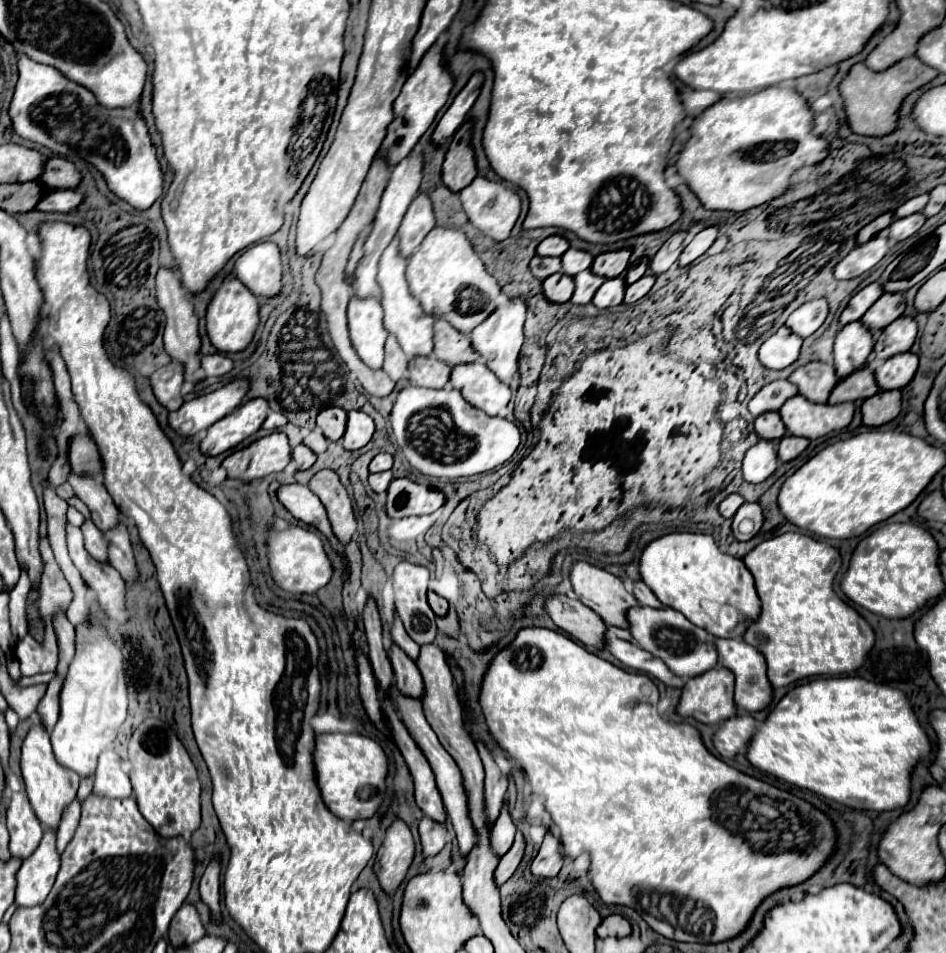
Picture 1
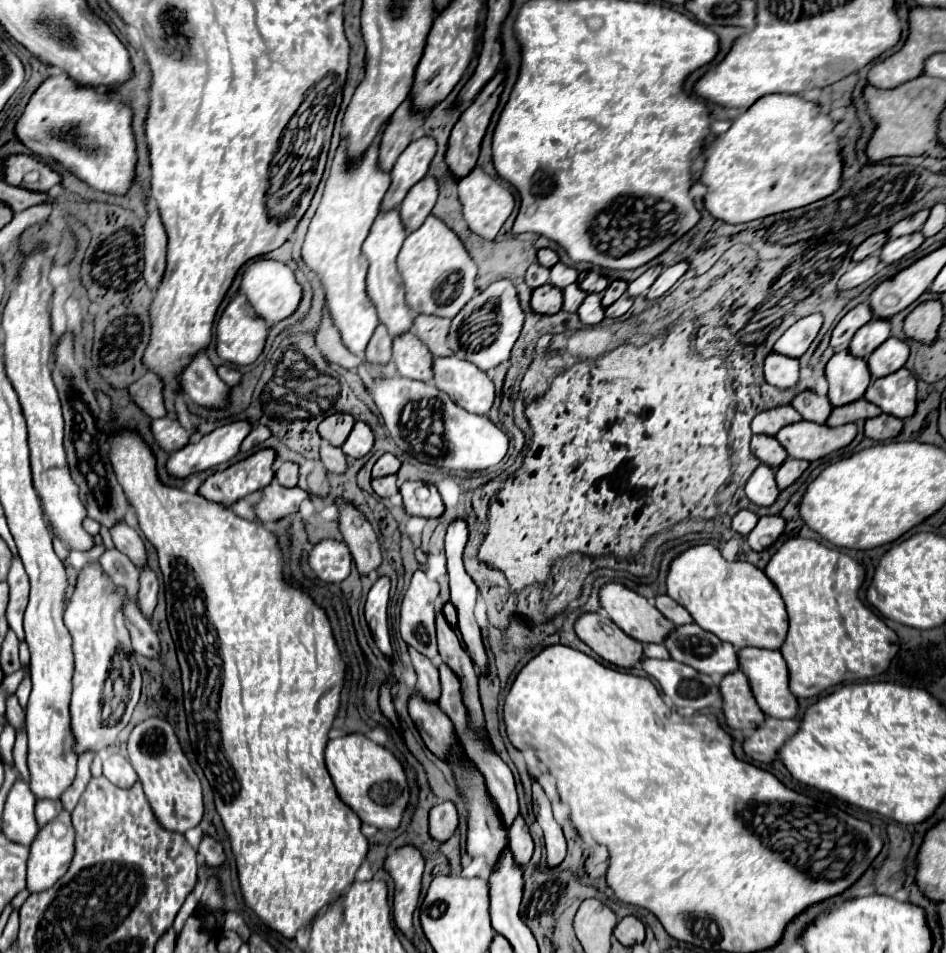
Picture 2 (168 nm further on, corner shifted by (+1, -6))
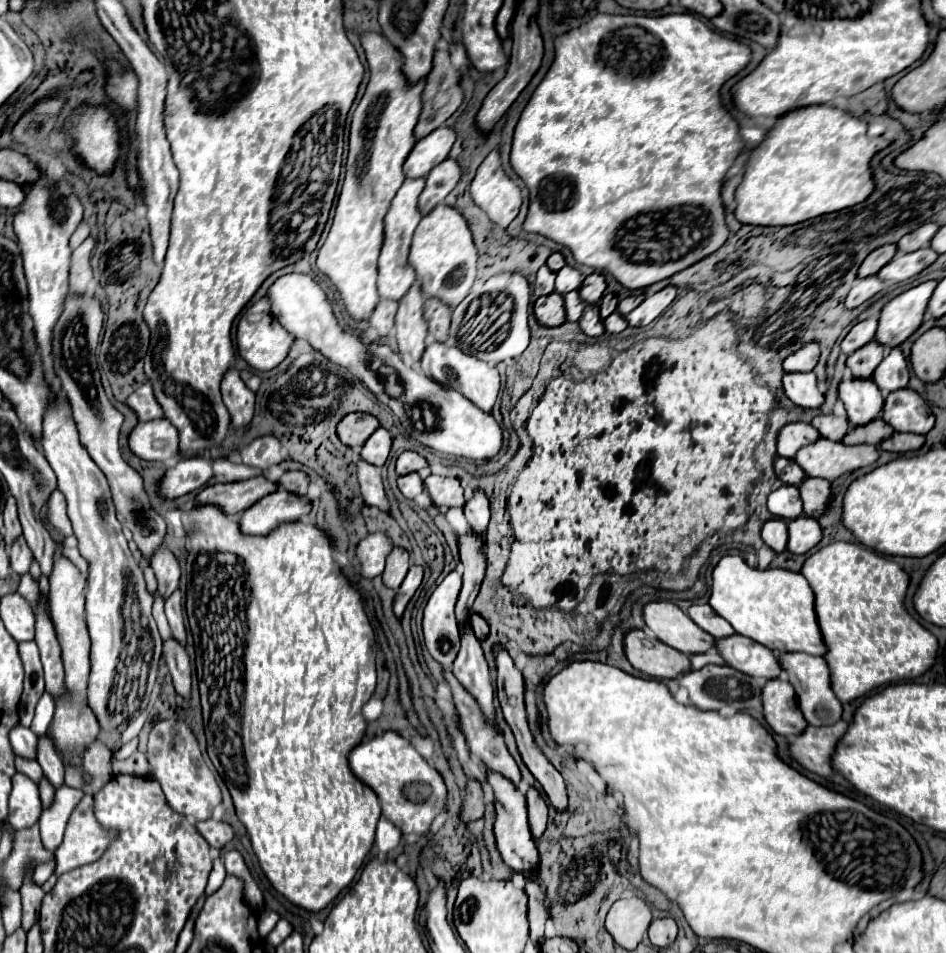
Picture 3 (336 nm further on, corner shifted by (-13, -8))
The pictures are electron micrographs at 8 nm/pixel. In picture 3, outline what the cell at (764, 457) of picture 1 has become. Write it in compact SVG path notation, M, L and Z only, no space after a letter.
M780 485L768 495L768 511L776 517L788 521L796 519L802 513L802 499L796 485Z

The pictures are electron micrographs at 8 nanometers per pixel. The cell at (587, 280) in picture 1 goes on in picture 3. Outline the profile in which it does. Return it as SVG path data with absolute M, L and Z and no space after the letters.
M570 291L564 295L564 307L566 307L566 319L568 321L578 321L582 315L582 309L586 303L580 297L580 291Z

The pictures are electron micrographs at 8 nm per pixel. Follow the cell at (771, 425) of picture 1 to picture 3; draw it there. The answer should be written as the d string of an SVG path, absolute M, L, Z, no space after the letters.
M774 457L774 471L778 475L778 479L786 485L798 485L806 473L804 469L796 463L796 461L786 461L786 457Z

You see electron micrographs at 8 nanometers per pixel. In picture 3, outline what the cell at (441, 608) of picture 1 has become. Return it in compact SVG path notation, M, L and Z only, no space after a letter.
M476 613L470 615L470 627L472 627L472 631L474 631L474 635L476 635L478 639L484 639L484 637L488 635L488 625L486 625L486 621L484 621L480 615L476 615Z

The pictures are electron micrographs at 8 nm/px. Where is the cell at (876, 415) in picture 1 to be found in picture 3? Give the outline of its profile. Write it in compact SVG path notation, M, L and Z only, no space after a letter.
M894 433L892 437L888 437L886 441L880 443L882 449L886 451L894 451L894 453L906 453L906 451L916 451L920 449L924 443L924 435L916 435L916 433Z

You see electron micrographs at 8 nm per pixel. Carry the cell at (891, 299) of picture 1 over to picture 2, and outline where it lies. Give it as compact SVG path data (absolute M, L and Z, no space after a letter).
M872 319L854 335L852 343L848 345L848 353L860 359L868 359L876 347L880 347L890 335L890 323L882 319Z

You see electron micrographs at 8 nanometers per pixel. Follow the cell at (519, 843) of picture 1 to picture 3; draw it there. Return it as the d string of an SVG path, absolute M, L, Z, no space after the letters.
M528 789L526 799L528 799L528 823L530 823L530 831L532 831L534 841L538 841L538 837L542 837L544 831L546 831L548 805L546 805L546 801L540 797L540 793L536 789Z

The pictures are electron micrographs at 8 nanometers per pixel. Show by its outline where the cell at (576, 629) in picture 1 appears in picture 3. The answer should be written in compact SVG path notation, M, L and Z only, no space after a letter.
M630 629L624 635L624 655L634 669L658 679L674 679L690 669L686 655L648 637L642 629Z

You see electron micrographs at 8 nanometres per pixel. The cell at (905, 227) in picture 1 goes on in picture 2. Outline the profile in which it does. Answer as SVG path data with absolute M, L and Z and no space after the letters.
M912 233L912 235L900 237L900 239L890 239L880 251L880 261L884 265L892 265L892 263L900 261L902 257L906 257L908 253L916 251L922 243L924 243L924 235L922 233Z

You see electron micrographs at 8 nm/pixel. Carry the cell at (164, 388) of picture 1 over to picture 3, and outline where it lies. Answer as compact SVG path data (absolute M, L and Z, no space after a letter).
M150 383L142 385L140 389L136 389L136 391L126 399L126 405L130 405L130 407L136 411L136 415L138 415L140 421L152 421L152 419L164 417L162 407L158 405L158 401L156 401L156 397L154 397L154 393L152 393L152 385L150 385Z

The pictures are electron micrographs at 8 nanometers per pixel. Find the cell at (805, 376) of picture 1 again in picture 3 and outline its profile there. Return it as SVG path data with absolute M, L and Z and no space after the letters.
M816 415L812 425L820 431L822 437L832 441L842 441L844 433L850 429L848 417L838 417L838 415Z

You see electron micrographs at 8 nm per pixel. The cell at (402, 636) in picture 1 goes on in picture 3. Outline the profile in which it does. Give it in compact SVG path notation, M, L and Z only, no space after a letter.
M444 669L444 679L452 691L452 703L454 703L454 709L456 709L456 715L458 715L458 725L460 725L460 731L464 733L466 737L466 743L468 743L468 749L472 753L472 757L480 759L486 767L490 767L492 771L498 771L502 775L506 775L510 781L514 781L514 785L520 783L520 771L518 771L518 765L516 761L512 759L512 755L508 753L506 749L506 743L504 743L504 737L502 735L496 735L494 729L484 721L476 701L466 693L466 689L458 683L458 679L452 675L450 669Z

